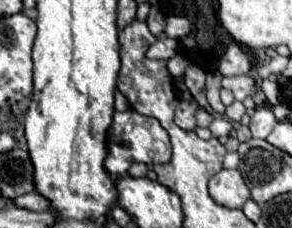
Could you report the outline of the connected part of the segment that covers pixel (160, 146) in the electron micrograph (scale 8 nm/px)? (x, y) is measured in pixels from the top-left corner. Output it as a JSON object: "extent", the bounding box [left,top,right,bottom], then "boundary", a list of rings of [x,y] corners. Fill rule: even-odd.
{"extent":[105,109,171,177],"boundary":[[[129,109],[125,113],[117,111],[113,115],[113,123],[111,123],[111,129],[107,133],[107,147],[109,147],[109,155],[105,159],[105,169],[113,177],[125,175],[127,169],[131,167],[131,163],[135,163],[135,161],[155,165],[155,163],[167,163],[171,159],[169,133],[161,127],[161,123],[155,117],[139,115],[133,109]],[[145,121],[149,121],[149,125],[145,125]]]}

